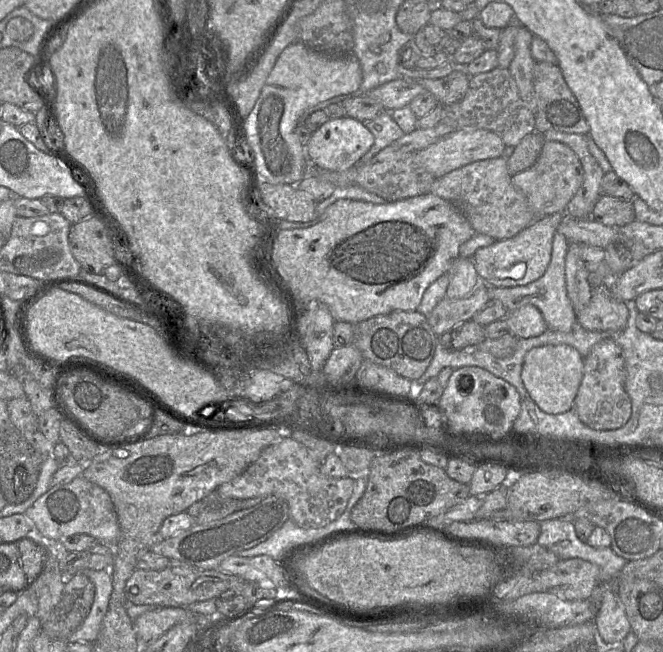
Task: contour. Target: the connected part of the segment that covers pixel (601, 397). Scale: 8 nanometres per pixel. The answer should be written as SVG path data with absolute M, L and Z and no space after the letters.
M611 339L595 344L583 358L583 378L573 405L585 425L595 430L614 430L629 421L632 403L624 388L625 377L625 361L621 348Z

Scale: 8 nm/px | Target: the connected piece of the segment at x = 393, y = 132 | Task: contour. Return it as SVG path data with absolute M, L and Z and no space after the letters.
M384 112L375 119L362 123L364 123L367 129L373 134L375 141L357 164L368 162L383 148L391 145L405 135L400 126L392 118L390 112Z

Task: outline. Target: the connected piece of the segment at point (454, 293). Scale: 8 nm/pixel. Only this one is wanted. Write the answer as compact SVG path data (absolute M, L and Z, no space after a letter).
M458 258L446 274L450 282L445 297L449 299L464 298L481 281L472 258Z

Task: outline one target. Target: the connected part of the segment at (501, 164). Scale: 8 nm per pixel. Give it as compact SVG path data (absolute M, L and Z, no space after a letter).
M507 159L479 160L436 179L431 192L456 206L467 218L476 234L485 234L495 241L509 239L534 222L534 211L524 194L511 183Z

